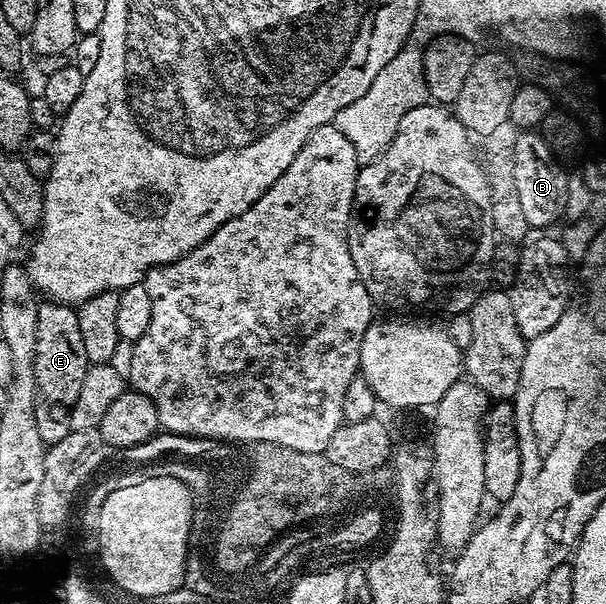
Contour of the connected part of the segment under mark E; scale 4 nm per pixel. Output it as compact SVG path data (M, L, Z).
M54 300L44 301L39 307L37 342L35 382L39 385L41 403L39 427L43 429L44 442L50 444L65 440L65 436L71 433L71 412L77 404L77 396L81 396L89 369L78 309L74 305Z

